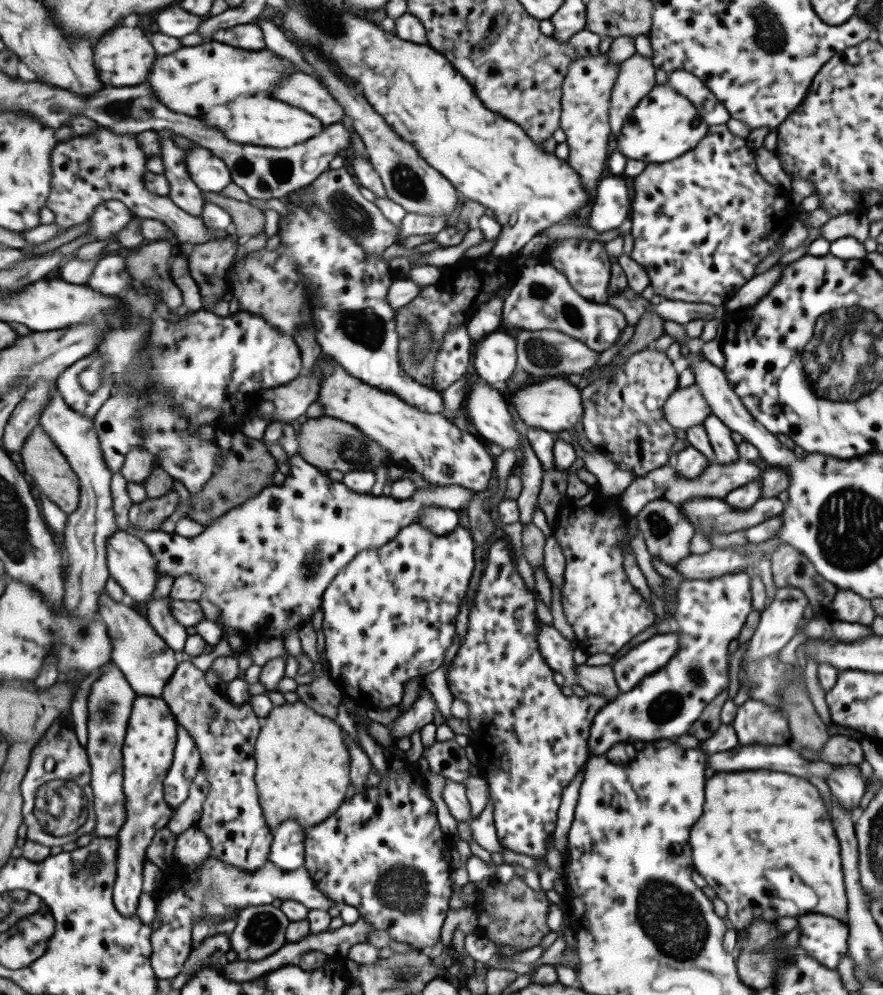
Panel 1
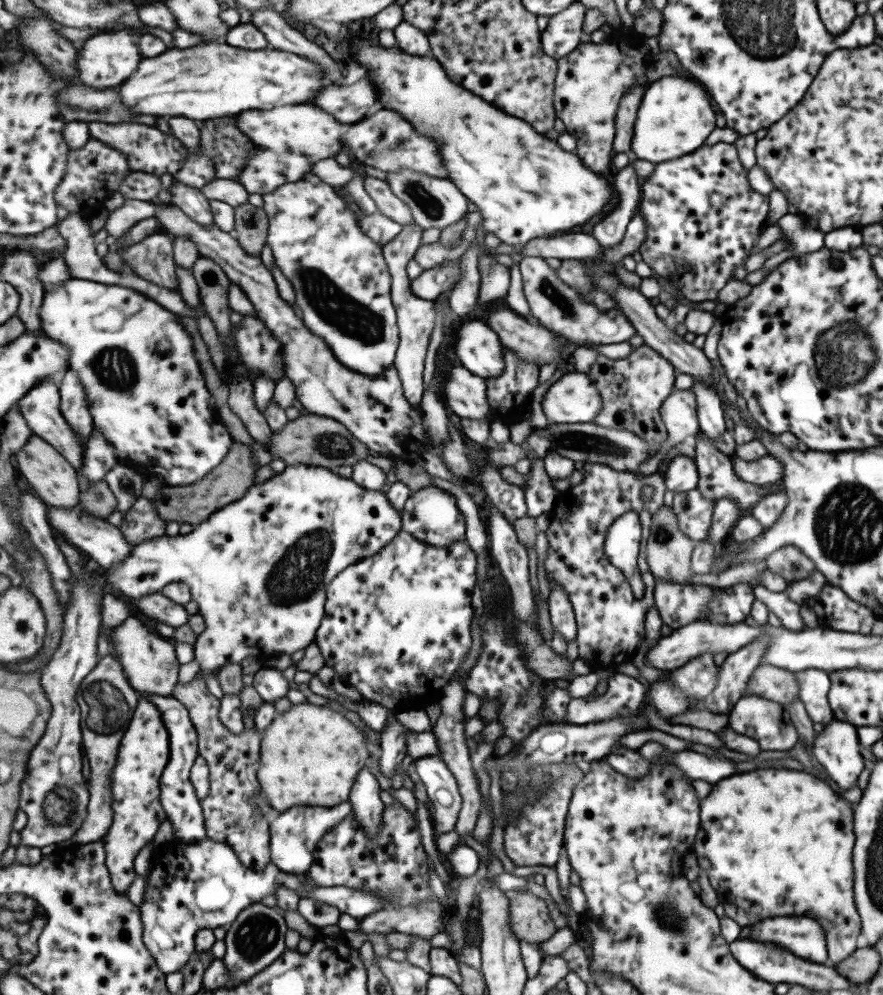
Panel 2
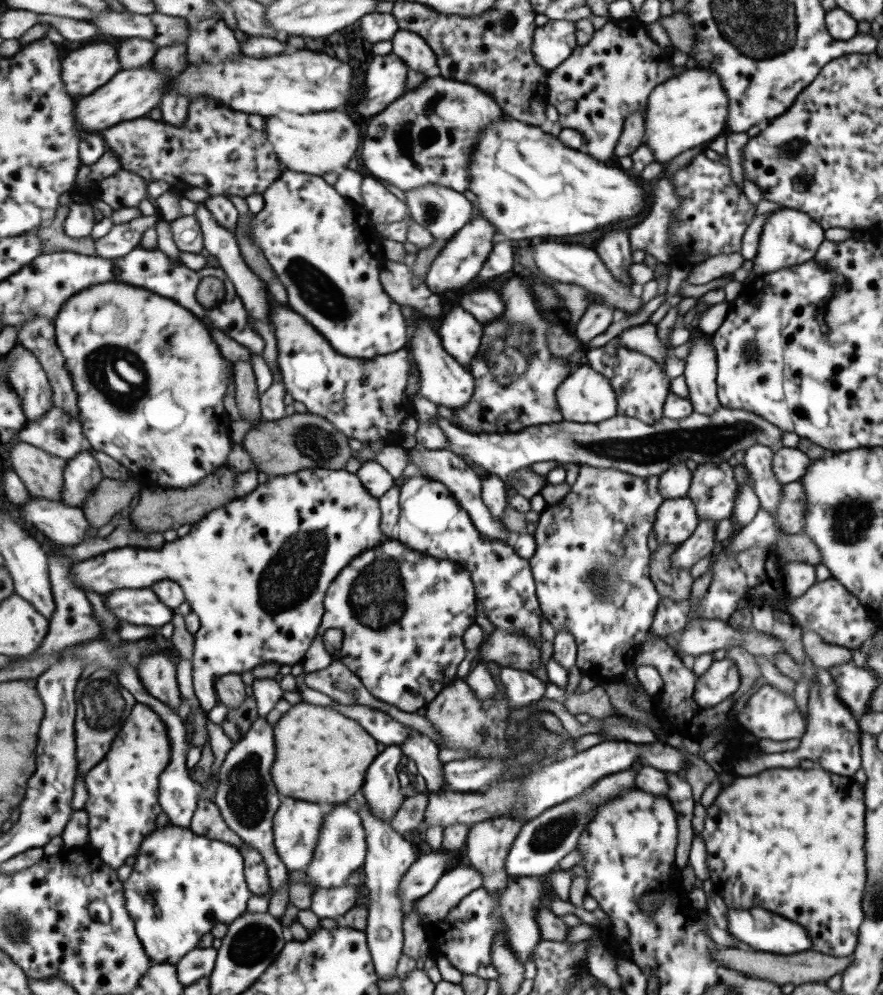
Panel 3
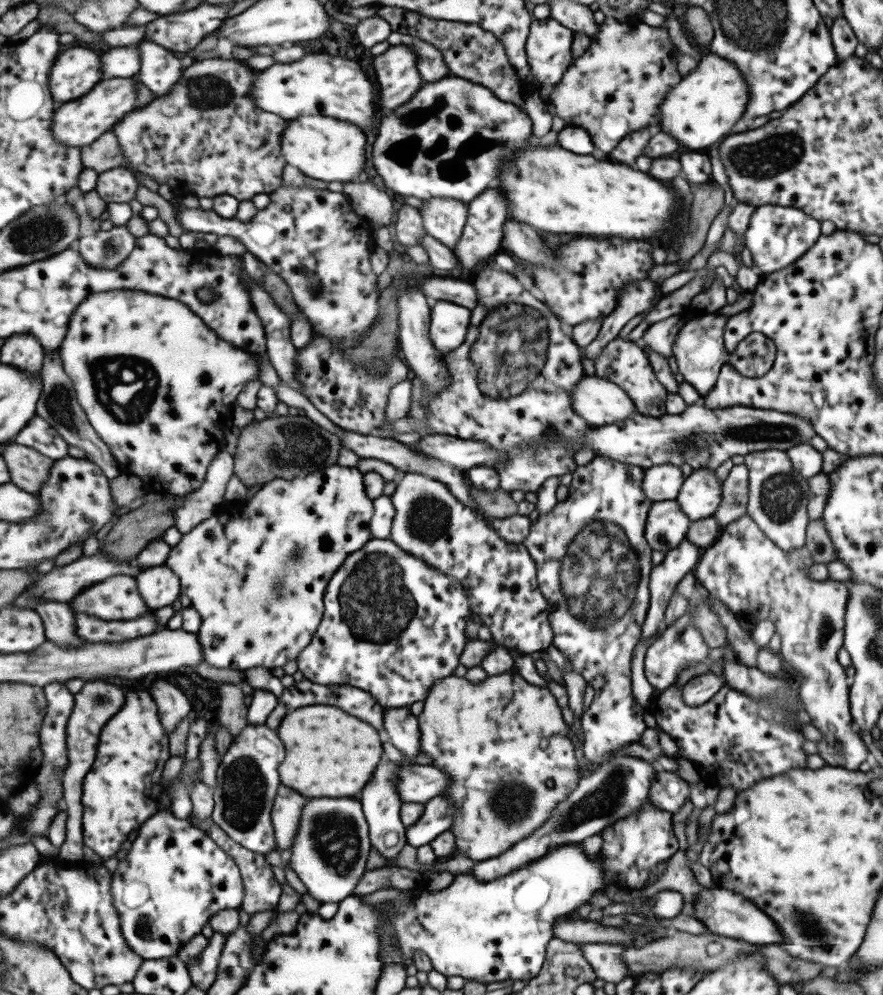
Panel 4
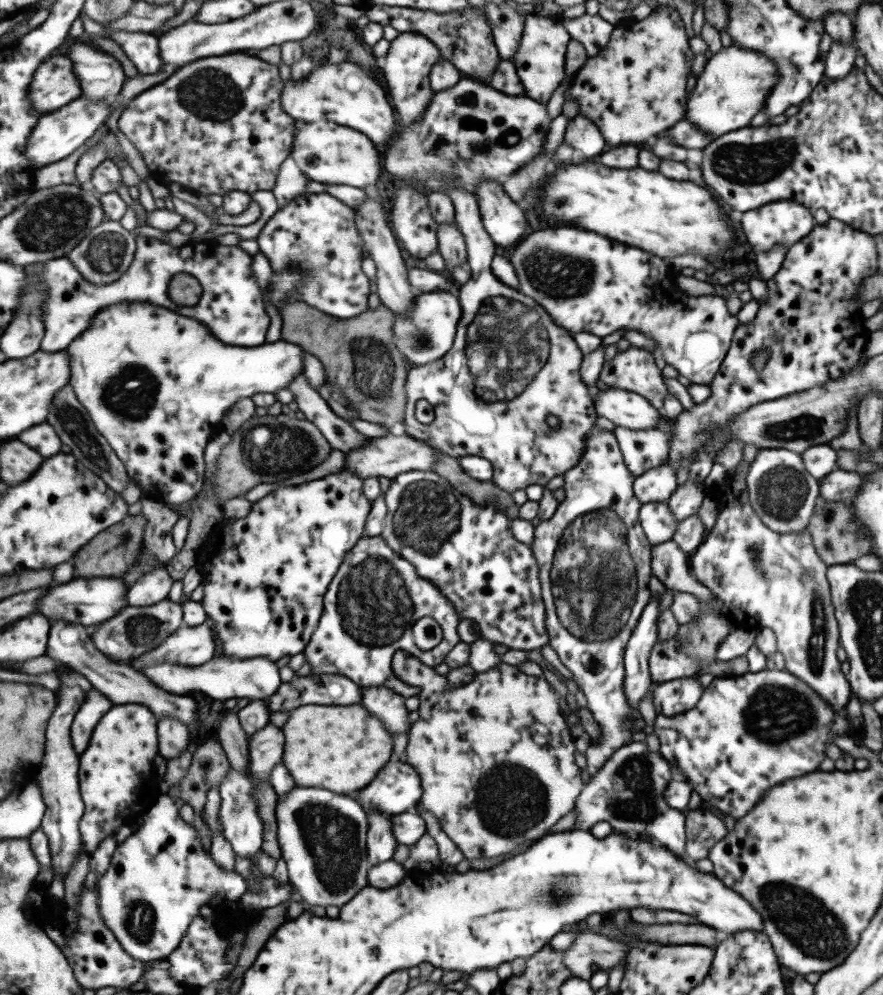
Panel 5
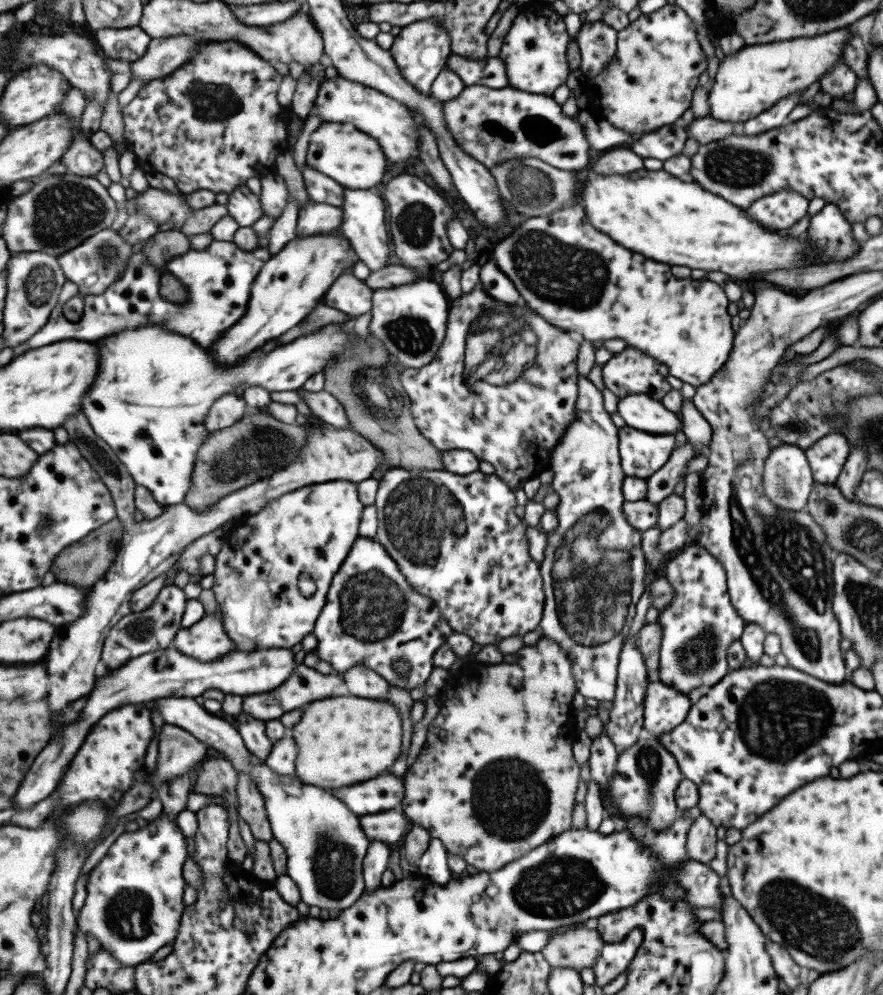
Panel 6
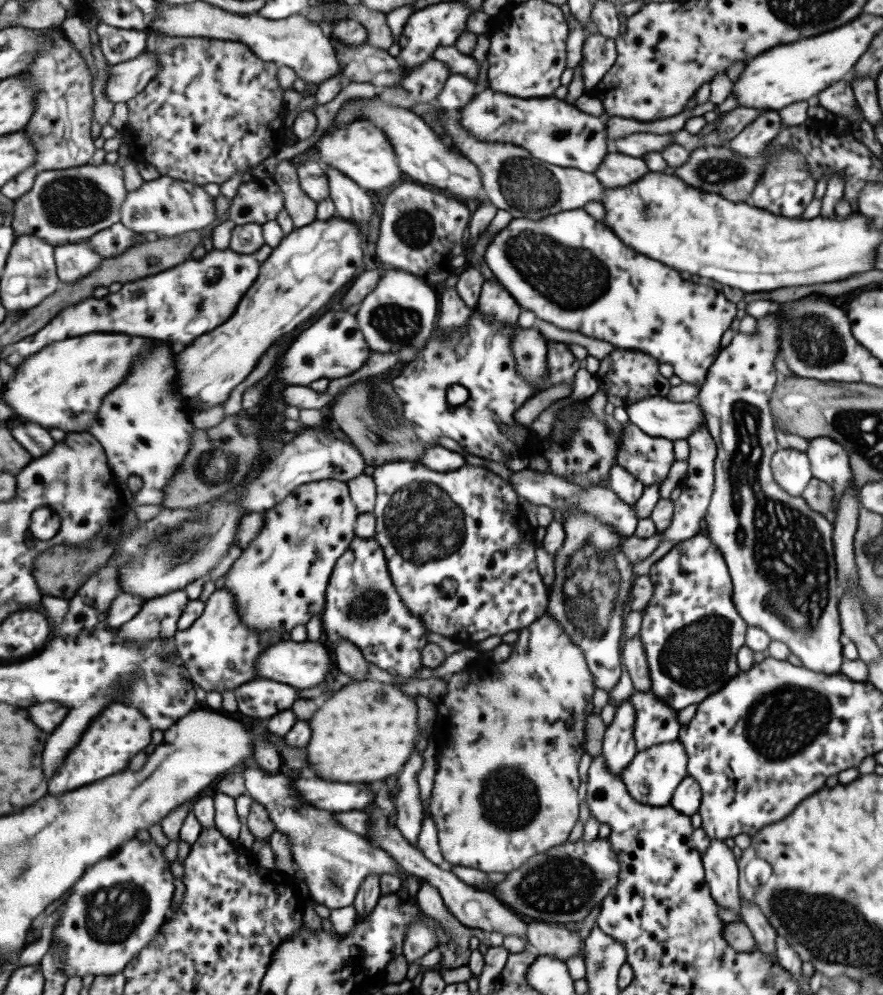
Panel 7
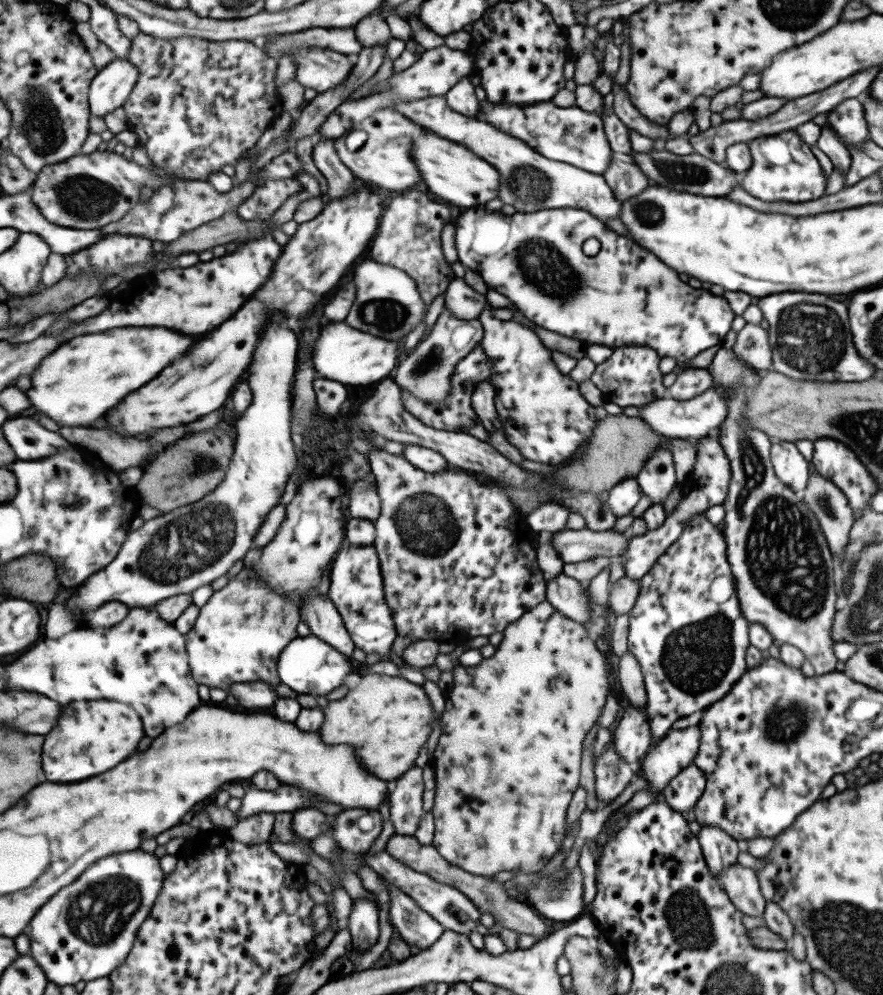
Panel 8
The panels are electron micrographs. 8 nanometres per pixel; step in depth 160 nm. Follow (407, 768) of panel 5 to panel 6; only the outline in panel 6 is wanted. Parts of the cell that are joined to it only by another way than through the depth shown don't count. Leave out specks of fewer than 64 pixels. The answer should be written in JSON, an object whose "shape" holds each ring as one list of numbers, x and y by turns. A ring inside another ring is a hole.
{"shape":[[379,776,375,780,367,780,367,784,355,784,351,788,333,790,339,800,358,815,377,814,394,809,401,805,405,798,406,783,401,776]]}

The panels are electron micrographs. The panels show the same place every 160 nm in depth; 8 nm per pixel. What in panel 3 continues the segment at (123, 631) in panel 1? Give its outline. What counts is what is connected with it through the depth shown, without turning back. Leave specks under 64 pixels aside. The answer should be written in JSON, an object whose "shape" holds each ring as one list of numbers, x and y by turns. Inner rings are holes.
{"shape":[[165,651,150,652,142,658,138,673,147,692,177,711,183,702,179,684,177,684,177,661,169,660,165,656]]}

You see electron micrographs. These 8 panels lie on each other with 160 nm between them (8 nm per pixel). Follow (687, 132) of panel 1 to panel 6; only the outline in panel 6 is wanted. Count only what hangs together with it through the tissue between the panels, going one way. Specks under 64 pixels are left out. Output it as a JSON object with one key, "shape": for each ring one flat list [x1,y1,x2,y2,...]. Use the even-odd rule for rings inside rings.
{"shape":[[843,27,819,36,742,46,733,55,725,55,718,64,713,84,707,93,711,118,727,122,745,122,767,110,777,100,802,92,842,60,842,48,851,28]]}

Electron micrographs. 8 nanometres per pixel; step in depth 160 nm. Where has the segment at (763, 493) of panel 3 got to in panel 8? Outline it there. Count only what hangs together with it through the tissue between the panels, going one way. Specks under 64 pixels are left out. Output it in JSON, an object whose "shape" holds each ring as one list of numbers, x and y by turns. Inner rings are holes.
{"shape":[[772,441,769,456,774,475,801,498,809,475,807,460,789,441]]}

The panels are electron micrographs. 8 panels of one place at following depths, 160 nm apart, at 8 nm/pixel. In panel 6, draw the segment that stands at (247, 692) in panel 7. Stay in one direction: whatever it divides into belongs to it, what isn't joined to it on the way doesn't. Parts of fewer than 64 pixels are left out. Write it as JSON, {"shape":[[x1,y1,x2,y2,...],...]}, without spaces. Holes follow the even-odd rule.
{"shape":[[301,663,291,675,291,678,273,692,263,692,263,694,253,694,253,696,245,697,243,712,247,712,247,715,260,720,275,720,275,718,281,718,285,712,291,712,291,710,301,708,301,706,305,706,309,702,315,702,315,700,325,700,331,694,337,696,343,690,345,690,345,680,341,674,321,674,313,667,309,668,309,666]]}

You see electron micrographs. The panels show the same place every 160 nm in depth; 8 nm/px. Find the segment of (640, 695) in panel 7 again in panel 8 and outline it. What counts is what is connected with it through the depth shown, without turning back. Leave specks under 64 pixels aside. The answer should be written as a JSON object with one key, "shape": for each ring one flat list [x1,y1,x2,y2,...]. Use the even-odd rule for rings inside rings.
{"shape":[[624,704,623,716,619,720,617,727,612,732,612,742,615,753,623,759,627,765,634,767,645,756,645,752,650,748,651,729,647,725,647,712,645,708,635,709,635,707]]}

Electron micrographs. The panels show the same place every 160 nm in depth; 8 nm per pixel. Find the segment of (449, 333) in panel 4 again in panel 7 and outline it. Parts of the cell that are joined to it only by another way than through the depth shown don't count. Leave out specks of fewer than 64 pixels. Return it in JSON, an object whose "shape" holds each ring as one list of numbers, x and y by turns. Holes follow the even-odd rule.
{"shape":[[384,267,384,270,385,272,383,272,377,288,365,297,365,300,358,306,355,316,362,327,363,334,366,336,367,343,370,345,372,351,377,353,397,352,399,358,401,358,400,362,406,365,415,360,415,358,417,360,419,352,433,338,435,328,437,328,438,293,417,275,399,269,386,270]]}

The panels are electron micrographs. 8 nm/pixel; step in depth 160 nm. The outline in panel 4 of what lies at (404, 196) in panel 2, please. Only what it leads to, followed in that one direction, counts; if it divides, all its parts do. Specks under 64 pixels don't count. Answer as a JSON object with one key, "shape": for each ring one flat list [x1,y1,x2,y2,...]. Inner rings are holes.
{"shape":[[438,196,425,201,427,204,421,208,421,224,425,235,431,236,449,249,455,249,467,218,466,203]]}

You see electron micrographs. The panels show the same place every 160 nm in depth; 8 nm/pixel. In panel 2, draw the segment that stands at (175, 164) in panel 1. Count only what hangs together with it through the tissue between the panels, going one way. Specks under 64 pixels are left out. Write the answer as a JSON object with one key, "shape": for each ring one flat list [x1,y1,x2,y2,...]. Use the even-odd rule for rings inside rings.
{"shape":[[173,179,169,189,171,189,171,203,187,213,195,223,203,227,215,225,210,200,202,193,202,189,195,189,176,179]]}

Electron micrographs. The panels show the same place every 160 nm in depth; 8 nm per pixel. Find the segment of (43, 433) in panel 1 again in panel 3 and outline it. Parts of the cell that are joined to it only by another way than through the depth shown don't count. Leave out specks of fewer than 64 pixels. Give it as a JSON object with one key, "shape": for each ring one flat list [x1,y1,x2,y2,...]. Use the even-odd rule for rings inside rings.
{"shape":[[27,442,11,450,12,469,21,477,31,496,52,501,63,499,67,461]]}

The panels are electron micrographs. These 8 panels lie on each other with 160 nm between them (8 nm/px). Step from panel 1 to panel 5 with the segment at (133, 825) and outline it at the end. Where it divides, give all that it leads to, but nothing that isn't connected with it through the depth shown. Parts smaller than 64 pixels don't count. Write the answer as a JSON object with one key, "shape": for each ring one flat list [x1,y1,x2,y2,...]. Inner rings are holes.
{"shape":[[123,704,109,710,103,720,97,724,90,745,80,756,80,791,86,804,84,817,81,819,80,832,83,838,84,850,92,853,107,837,113,837,121,826,132,827,137,818,144,818,148,810,163,795,161,780,155,758,159,756,159,738,157,738,157,718,143,704]]}

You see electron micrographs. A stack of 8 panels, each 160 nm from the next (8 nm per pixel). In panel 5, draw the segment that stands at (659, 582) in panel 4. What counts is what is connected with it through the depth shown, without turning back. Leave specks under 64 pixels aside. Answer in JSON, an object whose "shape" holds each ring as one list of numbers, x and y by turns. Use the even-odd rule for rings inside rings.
{"shape":[[650,597,625,643,623,693,633,709,637,709,637,704,653,683,648,671,648,658,651,647,657,641,657,605,658,597]]}

